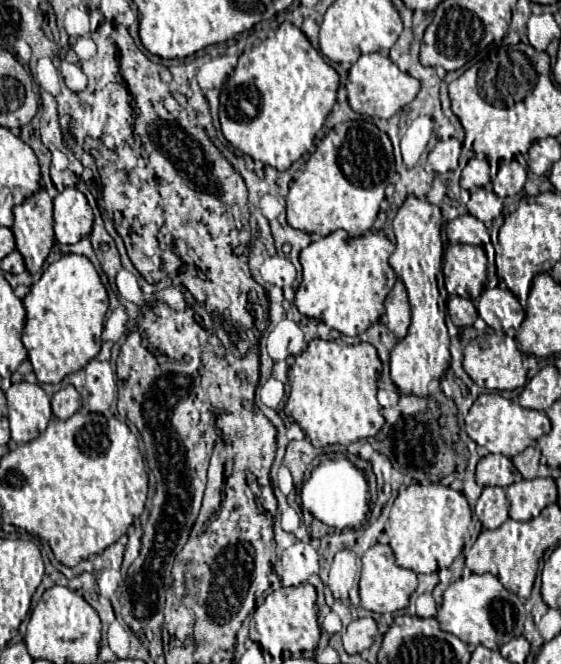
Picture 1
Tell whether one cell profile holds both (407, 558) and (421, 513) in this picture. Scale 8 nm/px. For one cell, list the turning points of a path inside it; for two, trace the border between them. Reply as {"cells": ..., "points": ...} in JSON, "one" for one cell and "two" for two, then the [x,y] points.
{"cells":"one","points":[[413,536]]}

